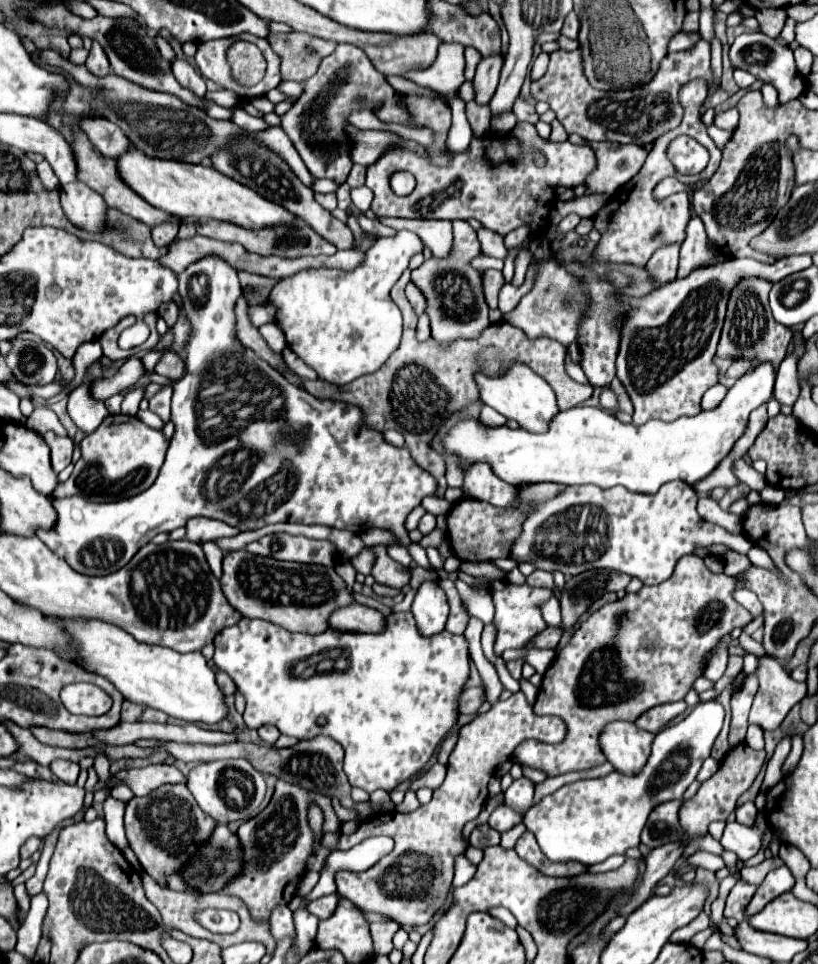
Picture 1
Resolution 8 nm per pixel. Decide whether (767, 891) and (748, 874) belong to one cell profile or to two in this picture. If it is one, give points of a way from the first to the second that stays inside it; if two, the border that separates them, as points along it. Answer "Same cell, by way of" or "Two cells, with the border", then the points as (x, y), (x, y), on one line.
Two cells, with the border (757, 886), (759, 886), (765, 880), (765, 877), (773, 869), (776, 869), (777, 867), (780, 867), (784, 864)

